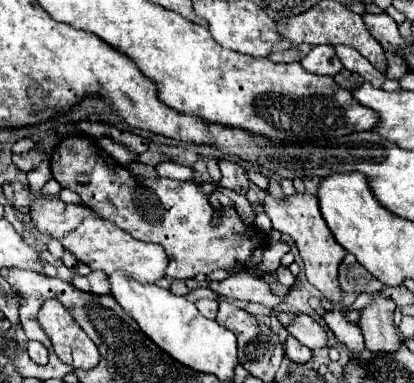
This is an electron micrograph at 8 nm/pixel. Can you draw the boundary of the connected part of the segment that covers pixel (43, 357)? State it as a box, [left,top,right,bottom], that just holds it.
[27,341,49,365]

